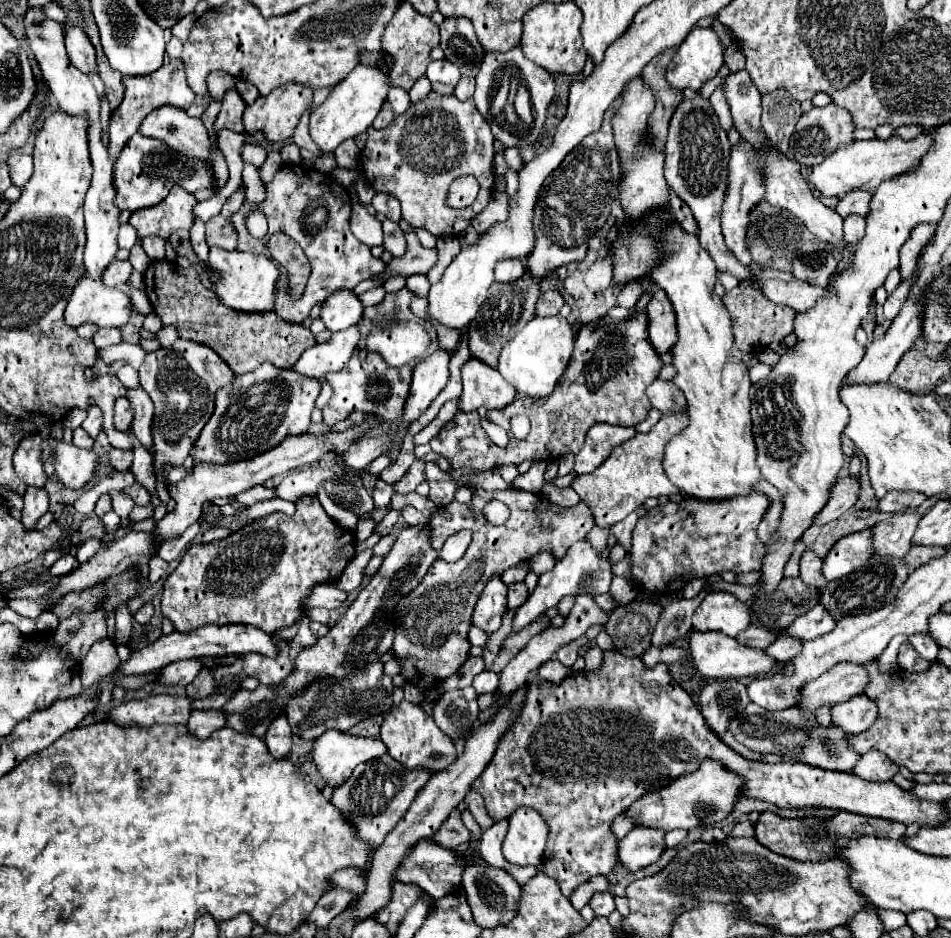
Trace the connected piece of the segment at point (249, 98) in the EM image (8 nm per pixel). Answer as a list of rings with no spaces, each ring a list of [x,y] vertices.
[[[239,79],[237,81],[237,85],[235,85],[235,89],[239,91],[239,95],[243,97],[243,101],[247,103],[247,105],[251,105],[257,97],[259,97],[259,91],[257,91],[257,87],[253,85],[253,83],[249,83],[249,81],[243,81],[243,79]]]

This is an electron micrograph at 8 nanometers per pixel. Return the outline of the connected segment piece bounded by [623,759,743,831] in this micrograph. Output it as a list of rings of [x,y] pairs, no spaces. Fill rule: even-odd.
[[[705,759],[695,773],[681,775],[669,787],[661,791],[653,791],[637,799],[623,815],[635,821],[635,827],[657,827],[659,831],[673,831],[673,829],[695,829],[699,825],[713,825],[725,819],[733,805],[737,803],[739,787],[743,779],[723,765]]]

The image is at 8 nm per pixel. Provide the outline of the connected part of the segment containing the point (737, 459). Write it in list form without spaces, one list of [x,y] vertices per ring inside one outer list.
[[[669,221],[669,223],[661,229],[661,233],[659,233],[659,249],[661,249],[663,253],[661,253],[659,263],[651,269],[649,279],[651,279],[651,283],[655,283],[659,289],[663,289],[663,291],[667,293],[667,299],[669,299],[673,311],[675,311],[679,339],[677,339],[677,343],[671,347],[673,367],[677,369],[677,373],[675,373],[675,377],[673,377],[673,383],[683,391],[683,395],[685,395],[685,399],[687,399],[687,415],[689,415],[689,425],[685,427],[685,431],[679,433],[679,435],[675,435],[675,437],[667,443],[667,447],[665,447],[665,459],[663,459],[665,473],[667,473],[667,477],[669,477],[683,493],[687,493],[687,495],[691,495],[691,497],[697,497],[697,499],[729,499],[729,497],[735,497],[735,495],[749,495],[749,493],[753,493],[753,485],[755,485],[757,481],[761,481],[761,473],[759,473],[759,469],[757,469],[757,465],[755,465],[757,451],[755,451],[755,441],[753,441],[753,433],[751,433],[751,415],[749,415],[749,405],[751,405],[751,401],[749,401],[749,387],[751,387],[751,381],[749,381],[749,369],[747,369],[741,361],[737,361],[737,359],[731,355],[731,345],[733,345],[733,321],[731,321],[729,311],[725,309],[721,297],[715,295],[717,267],[715,267],[711,255],[699,245],[699,239],[697,239],[693,233],[683,231],[683,227],[681,227],[677,221]]]

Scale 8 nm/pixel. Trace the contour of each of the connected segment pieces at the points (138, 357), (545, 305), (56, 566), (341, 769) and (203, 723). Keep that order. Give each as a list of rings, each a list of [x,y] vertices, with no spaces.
[[[119,343],[107,349],[99,349],[99,359],[107,365],[115,361],[127,361],[131,367],[137,369],[143,363],[143,357],[145,357],[145,351],[133,343]]]
[[[543,289],[537,303],[537,317],[555,317],[559,315],[559,309],[563,305],[565,305],[565,299],[557,291]]]
[[[63,555],[61,559],[57,559],[57,561],[53,563],[53,567],[49,569],[49,573],[51,573],[53,577],[61,577],[61,575],[71,573],[75,567],[79,567],[79,561],[77,561],[73,555]]]
[[[327,731],[311,749],[311,761],[327,781],[327,785],[337,787],[345,783],[351,771],[369,759],[381,757],[387,751],[381,739],[367,739],[367,737],[353,737],[341,731]]]
[[[193,711],[185,727],[193,737],[203,739],[209,737],[213,731],[225,727],[225,715],[223,711]]]

